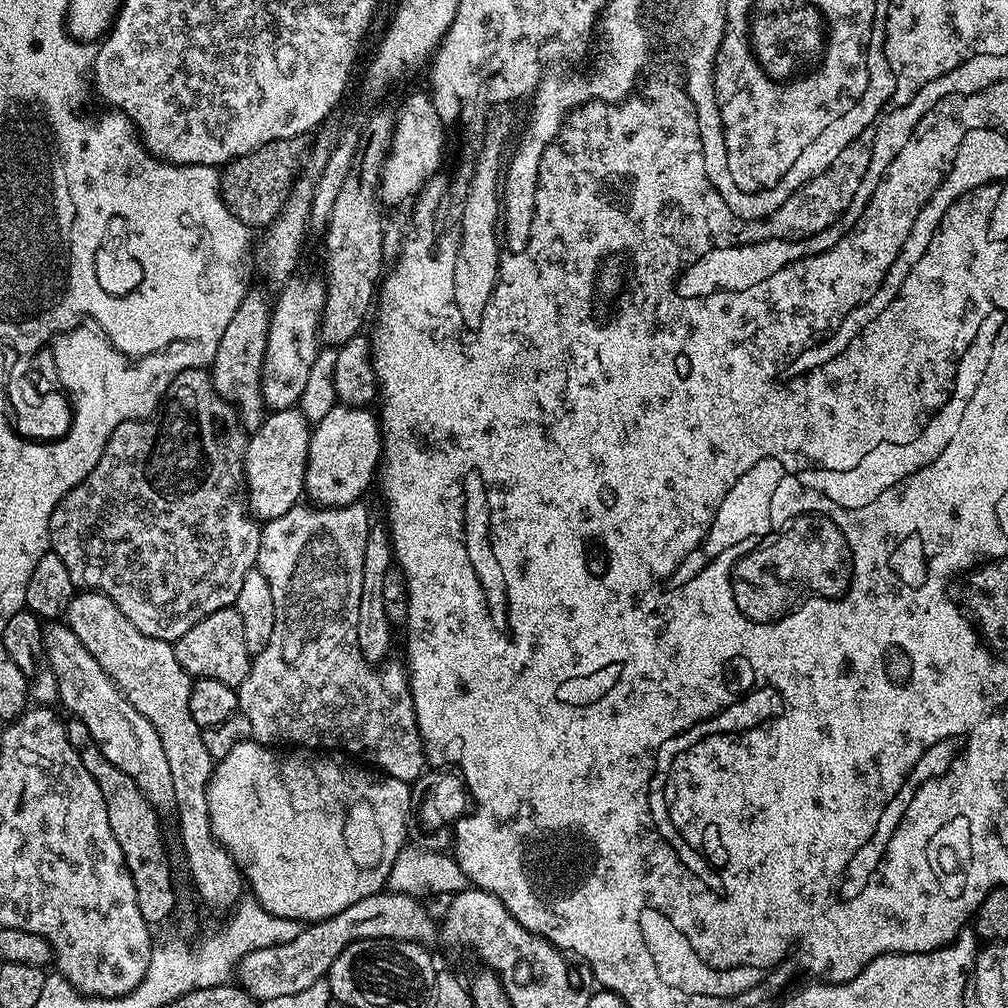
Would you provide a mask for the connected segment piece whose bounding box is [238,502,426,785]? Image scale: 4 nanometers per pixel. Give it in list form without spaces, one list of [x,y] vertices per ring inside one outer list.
[[[357,502],[345,508],[297,506],[261,527],[255,569],[270,586],[274,630],[269,644],[254,656],[249,673],[238,687],[238,712],[250,720],[251,739],[257,744],[335,750],[411,785],[425,775],[426,761],[405,665],[388,662],[379,668],[368,664],[359,652],[358,606],[370,527],[368,512],[362,505]]]

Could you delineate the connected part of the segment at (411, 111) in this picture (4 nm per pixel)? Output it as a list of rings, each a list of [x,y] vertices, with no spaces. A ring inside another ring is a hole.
[[[420,90],[408,97],[400,109],[395,109],[392,125],[392,147],[384,159],[384,169],[380,172],[380,203],[400,204],[404,199],[415,197],[421,191],[427,177],[440,164],[444,156],[444,123],[432,105],[427,91]]]

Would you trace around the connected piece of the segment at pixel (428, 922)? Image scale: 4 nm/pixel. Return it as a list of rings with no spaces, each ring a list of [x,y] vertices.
[[[387,890],[362,898],[362,902],[346,906],[346,910],[334,914],[334,918],[309,923],[300,936],[290,942],[246,954],[236,966],[235,979],[257,1002],[263,1002],[299,994],[314,982],[325,979],[330,966],[334,966],[334,958],[359,940],[408,940],[412,944],[432,946],[438,940],[438,924],[432,921],[424,906],[413,896]]]

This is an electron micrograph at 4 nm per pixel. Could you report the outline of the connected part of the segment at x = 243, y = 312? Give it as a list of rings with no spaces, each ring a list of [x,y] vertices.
[[[249,287],[238,310],[234,310],[234,318],[226,322],[226,330],[222,333],[222,342],[218,342],[218,350],[210,357],[214,390],[218,390],[223,400],[235,408],[241,424],[248,430],[259,428],[266,415],[262,398],[262,362],[266,358],[266,338],[271,317],[270,296],[268,300],[262,289]]]

